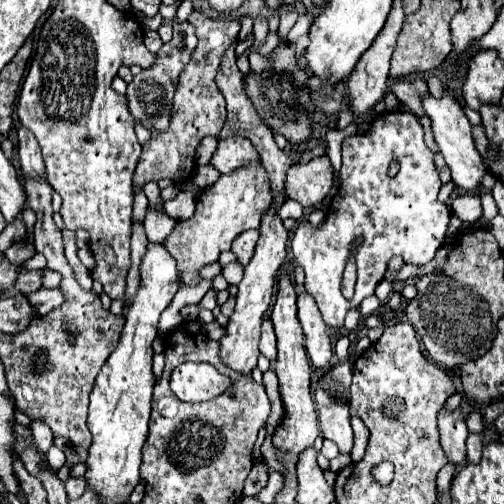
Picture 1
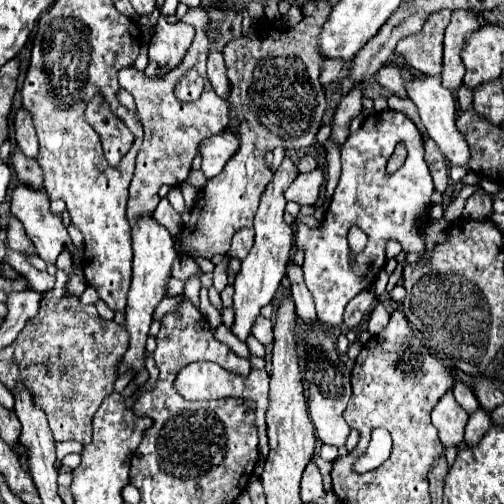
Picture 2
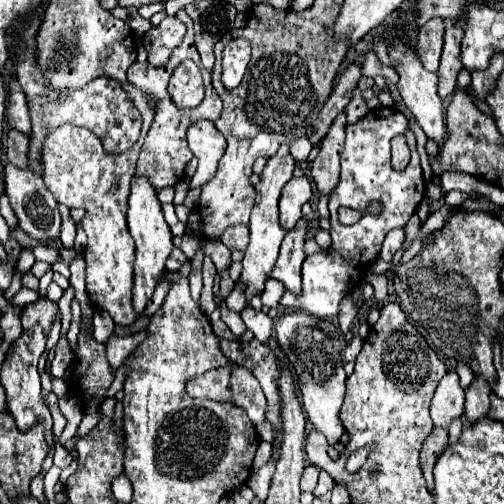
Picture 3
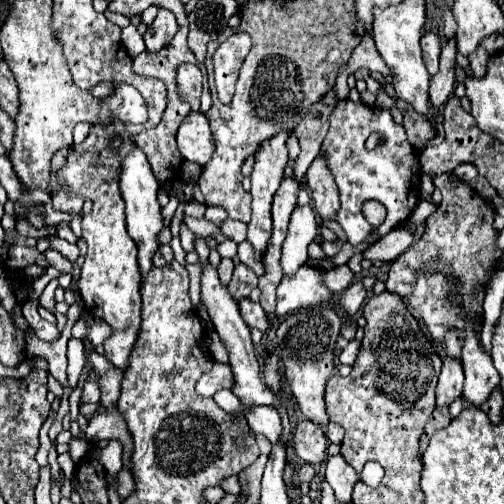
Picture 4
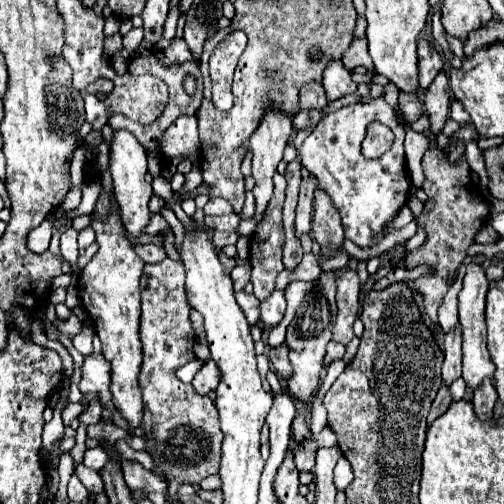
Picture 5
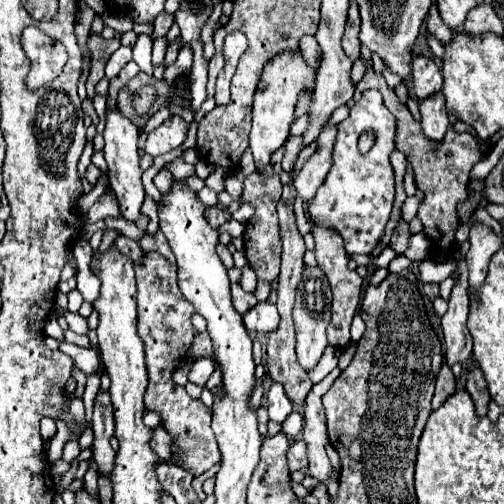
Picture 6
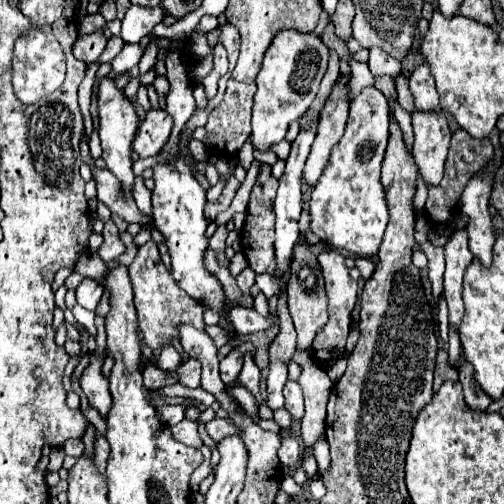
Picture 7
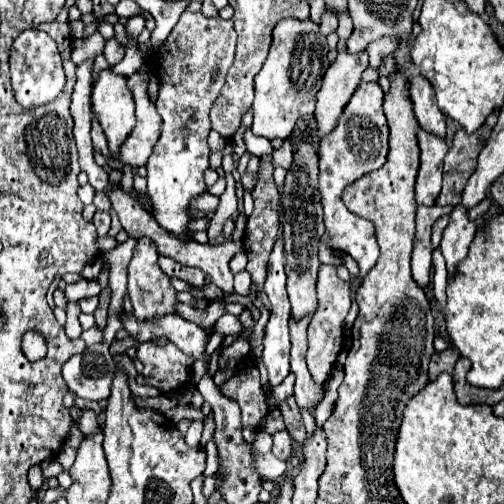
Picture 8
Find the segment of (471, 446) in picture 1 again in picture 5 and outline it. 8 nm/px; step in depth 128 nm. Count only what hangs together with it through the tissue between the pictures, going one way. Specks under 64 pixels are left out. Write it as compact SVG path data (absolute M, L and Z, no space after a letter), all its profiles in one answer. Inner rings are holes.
M470 264L468 272L464 276L464 286L458 294L458 312L460 312L460 328L462 328L462 336L464 336L464 344L462 344L462 378L466 380L466 384L474 390L476 384L480 384L480 380L492 378L496 372L496 366L492 364L492 358L488 356L488 348L486 348L486 340L484 340L484 308L486 308L486 292L488 292L488 280L486 274L482 270L482 266Z

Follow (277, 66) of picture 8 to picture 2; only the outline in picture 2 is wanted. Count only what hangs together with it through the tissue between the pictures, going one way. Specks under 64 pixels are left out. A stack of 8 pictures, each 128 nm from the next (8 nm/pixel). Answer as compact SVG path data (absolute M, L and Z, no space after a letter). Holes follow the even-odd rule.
M286 156L284 162L280 164L280 168L274 172L274 180L268 184L268 188L262 194L260 200L260 208L256 212L254 218L254 230L256 230L256 240L254 246L250 250L250 254L244 258L240 272L236 274L234 280L234 326L232 332L238 340L246 342L246 338L252 334L252 324L256 322L256 316L260 316L260 310L270 304L270 300L276 294L276 288L280 286L280 280L286 274L286 264L290 258L290 250L292 250L292 228L288 224L284 224L282 214L284 214L284 206L286 206L286 198L284 198L284 190L292 184L292 180L296 178L298 170L292 164L292 160Z

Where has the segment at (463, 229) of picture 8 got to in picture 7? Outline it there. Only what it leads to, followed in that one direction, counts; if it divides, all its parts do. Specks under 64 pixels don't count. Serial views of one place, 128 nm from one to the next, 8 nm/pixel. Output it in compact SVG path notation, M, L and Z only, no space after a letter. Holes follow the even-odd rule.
M456 230L450 240L446 242L446 272L444 272L444 296L450 308L450 324L460 328L460 320L464 316L464 302L462 302L462 280L468 264L472 264L472 252L468 250L468 236L466 230Z

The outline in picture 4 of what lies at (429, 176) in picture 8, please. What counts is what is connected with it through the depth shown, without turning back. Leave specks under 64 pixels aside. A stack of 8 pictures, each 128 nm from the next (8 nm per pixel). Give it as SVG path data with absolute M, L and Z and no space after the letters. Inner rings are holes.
M456 38L446 40L440 56L440 70L430 80L430 102L432 106L442 106L454 92L456 84Z

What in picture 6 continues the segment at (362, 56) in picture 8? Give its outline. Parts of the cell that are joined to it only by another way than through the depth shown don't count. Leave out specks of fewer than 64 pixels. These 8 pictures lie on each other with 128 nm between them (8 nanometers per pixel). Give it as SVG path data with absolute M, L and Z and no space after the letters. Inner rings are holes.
M328 126L318 136L318 150L308 158L302 172L294 178L294 186L298 196L308 202L316 196L318 186L324 182L330 164L332 164L332 144L336 138L336 126Z

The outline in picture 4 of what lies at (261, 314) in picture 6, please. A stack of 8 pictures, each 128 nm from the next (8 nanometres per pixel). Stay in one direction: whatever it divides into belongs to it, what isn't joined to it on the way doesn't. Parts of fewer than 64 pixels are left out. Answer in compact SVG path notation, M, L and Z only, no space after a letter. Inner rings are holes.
M304 264L296 276L284 276L278 286L276 316L286 316L300 308L314 308L328 304L332 292L324 284L324 270Z

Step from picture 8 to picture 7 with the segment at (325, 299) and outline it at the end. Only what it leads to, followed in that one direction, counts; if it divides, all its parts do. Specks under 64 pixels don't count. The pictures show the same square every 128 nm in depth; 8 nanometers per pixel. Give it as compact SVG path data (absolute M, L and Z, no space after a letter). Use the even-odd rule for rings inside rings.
M332 250L330 252L322 252L322 254L318 254L318 264L320 264L322 274L324 274L324 284L326 284L326 294L328 294L328 314L330 314L328 324L320 330L320 334L316 336L316 342L312 346L314 358L322 364L322 362L338 358L344 352L346 338L350 334L350 322L352 322L350 316L352 316L354 304L356 304L356 296L358 296L358 284L350 278L348 266L346 266L346 258L342 254L332 252Z

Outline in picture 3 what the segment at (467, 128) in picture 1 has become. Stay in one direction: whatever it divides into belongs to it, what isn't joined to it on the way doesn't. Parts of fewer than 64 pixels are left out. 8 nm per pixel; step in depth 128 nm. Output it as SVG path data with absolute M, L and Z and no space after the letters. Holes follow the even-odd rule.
M390 30L388 34L390 34L390 38L394 40L394 42L392 42L392 50L390 50L388 54L390 54L392 60L396 60L396 66L394 66L394 68L396 68L396 72L400 74L400 80L398 80L396 86L398 86L398 90L400 90L400 96L402 96L404 104L414 112L420 128L424 130L424 134L426 134L430 140L434 140L434 142L444 142L448 130L446 130L446 124L444 124L444 112L446 112L444 100L442 100L440 94L438 94L438 76L436 76L434 72L424 70L424 66L420 64L416 52L414 52L410 46L406 46L406 44L398 38L396 32Z

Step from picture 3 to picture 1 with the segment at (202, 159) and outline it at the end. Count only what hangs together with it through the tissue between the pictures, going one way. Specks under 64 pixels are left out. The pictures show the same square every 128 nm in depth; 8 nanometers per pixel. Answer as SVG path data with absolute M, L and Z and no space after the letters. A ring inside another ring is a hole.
M230 136L218 142L218 148L210 162L220 174L226 174L248 164L260 164L260 154L256 152L256 146L248 138Z

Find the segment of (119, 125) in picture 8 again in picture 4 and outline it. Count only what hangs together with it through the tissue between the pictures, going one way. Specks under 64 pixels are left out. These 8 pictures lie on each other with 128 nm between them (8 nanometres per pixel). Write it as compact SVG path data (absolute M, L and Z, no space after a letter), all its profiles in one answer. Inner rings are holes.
M136 148L124 162L122 162L122 174L120 174L120 190L122 190L122 198L126 202L126 228L128 228L128 234L132 236L132 240L136 242L138 246L138 266L140 266L140 272L142 272L142 280L146 280L150 268L154 266L152 264L152 258L154 254L158 252L160 248L160 242L158 242L158 236L164 228L164 218L162 218L162 208L156 200L156 194L158 194L158 180L154 178L152 170L150 170L150 164L144 156L144 152L140 148Z

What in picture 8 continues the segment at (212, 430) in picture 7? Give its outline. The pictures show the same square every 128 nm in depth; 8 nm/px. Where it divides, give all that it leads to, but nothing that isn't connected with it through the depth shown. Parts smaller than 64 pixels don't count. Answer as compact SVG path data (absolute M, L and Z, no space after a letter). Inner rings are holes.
M210 438L210 442L206 444L206 470L204 470L204 476L212 476L212 474L216 474L218 468L220 468L218 446L216 446L214 438Z

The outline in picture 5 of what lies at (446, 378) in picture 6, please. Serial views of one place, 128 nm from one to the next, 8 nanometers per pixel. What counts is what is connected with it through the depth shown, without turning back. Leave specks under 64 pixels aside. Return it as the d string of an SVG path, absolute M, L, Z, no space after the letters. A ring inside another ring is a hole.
M442 386L440 392L438 392L438 396L436 396L436 400L434 400L434 404L432 404L432 408L430 408L430 414L428 414L428 426L430 426L438 416L442 416L442 414L450 408L450 404L452 404L450 390L448 390L446 386Z

